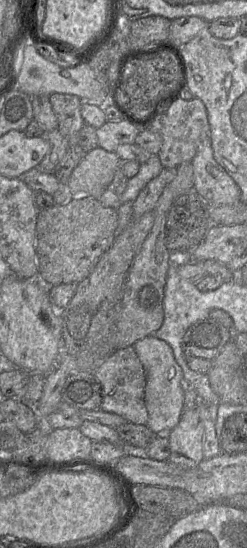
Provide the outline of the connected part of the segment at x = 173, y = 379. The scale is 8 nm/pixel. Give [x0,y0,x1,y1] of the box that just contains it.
[133,336,185,437]

